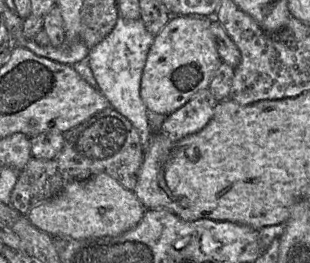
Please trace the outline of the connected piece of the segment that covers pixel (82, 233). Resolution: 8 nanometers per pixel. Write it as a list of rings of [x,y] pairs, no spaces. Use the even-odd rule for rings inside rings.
[[[99,173],[66,185],[59,194],[36,205],[26,216],[36,228],[52,237],[64,235],[82,240],[121,235],[141,221],[145,210],[134,191],[124,188],[111,176]]]

